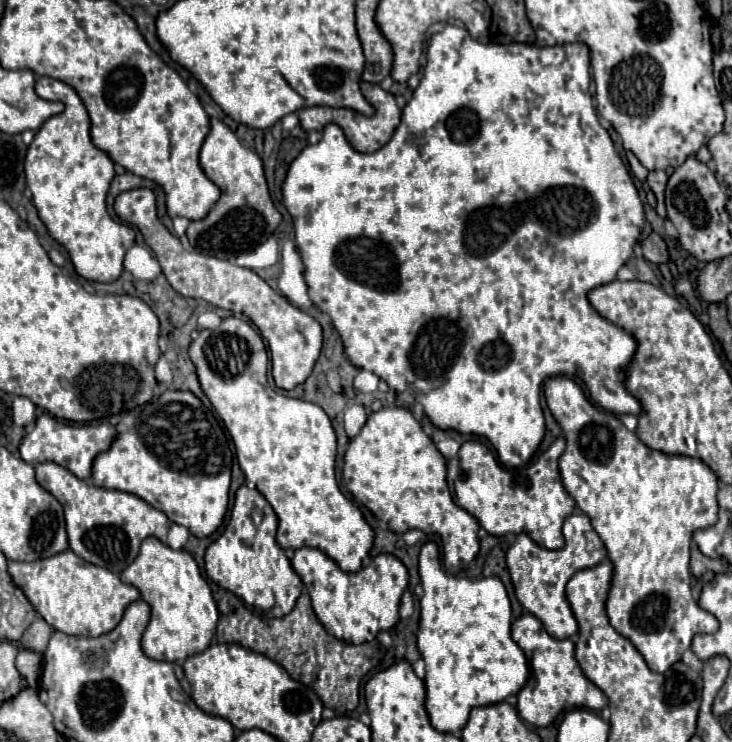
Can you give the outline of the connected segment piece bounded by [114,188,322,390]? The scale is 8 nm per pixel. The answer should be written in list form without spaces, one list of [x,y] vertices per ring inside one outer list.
[[[150,188],[122,192],[114,202],[114,210],[124,222],[140,228],[146,244],[156,252],[162,272],[176,292],[186,298],[206,300],[224,310],[240,310],[258,326],[260,334],[268,340],[272,376],[278,388],[292,390],[310,376],[322,348],[322,326],[310,314],[294,308],[282,294],[274,292],[256,272],[240,268],[228,260],[184,250],[180,240],[170,234],[170,230],[160,222],[156,212],[156,196]]]

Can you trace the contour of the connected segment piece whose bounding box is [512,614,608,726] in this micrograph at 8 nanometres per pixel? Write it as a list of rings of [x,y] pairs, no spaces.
[[[532,614],[520,616],[512,626],[514,626],[512,638],[526,652],[526,658],[538,680],[536,688],[522,688],[518,694],[518,714],[522,720],[526,720],[532,726],[548,726],[564,710],[574,710],[574,708],[602,710],[608,704],[606,694],[584,676],[580,664],[576,662],[572,640],[550,638],[542,622]]]

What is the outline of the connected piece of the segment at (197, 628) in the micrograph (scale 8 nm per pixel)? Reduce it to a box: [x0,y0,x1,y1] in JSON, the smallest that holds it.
[122,536,218,664]

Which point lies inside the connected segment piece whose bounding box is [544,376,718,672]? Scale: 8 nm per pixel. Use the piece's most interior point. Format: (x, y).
(645, 505)

